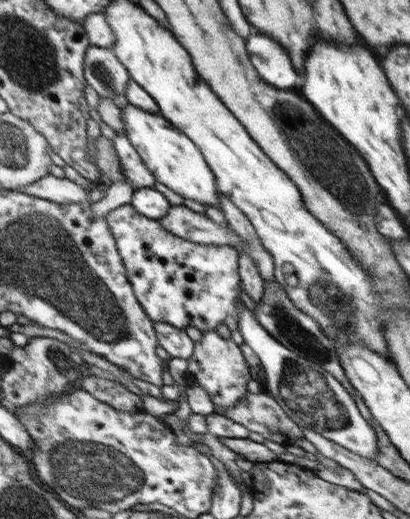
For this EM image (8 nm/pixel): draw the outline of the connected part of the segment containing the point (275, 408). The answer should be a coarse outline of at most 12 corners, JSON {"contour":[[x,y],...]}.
{"contour":[[265,390],[232,409],[215,407],[266,439],[292,445],[302,427]]}

